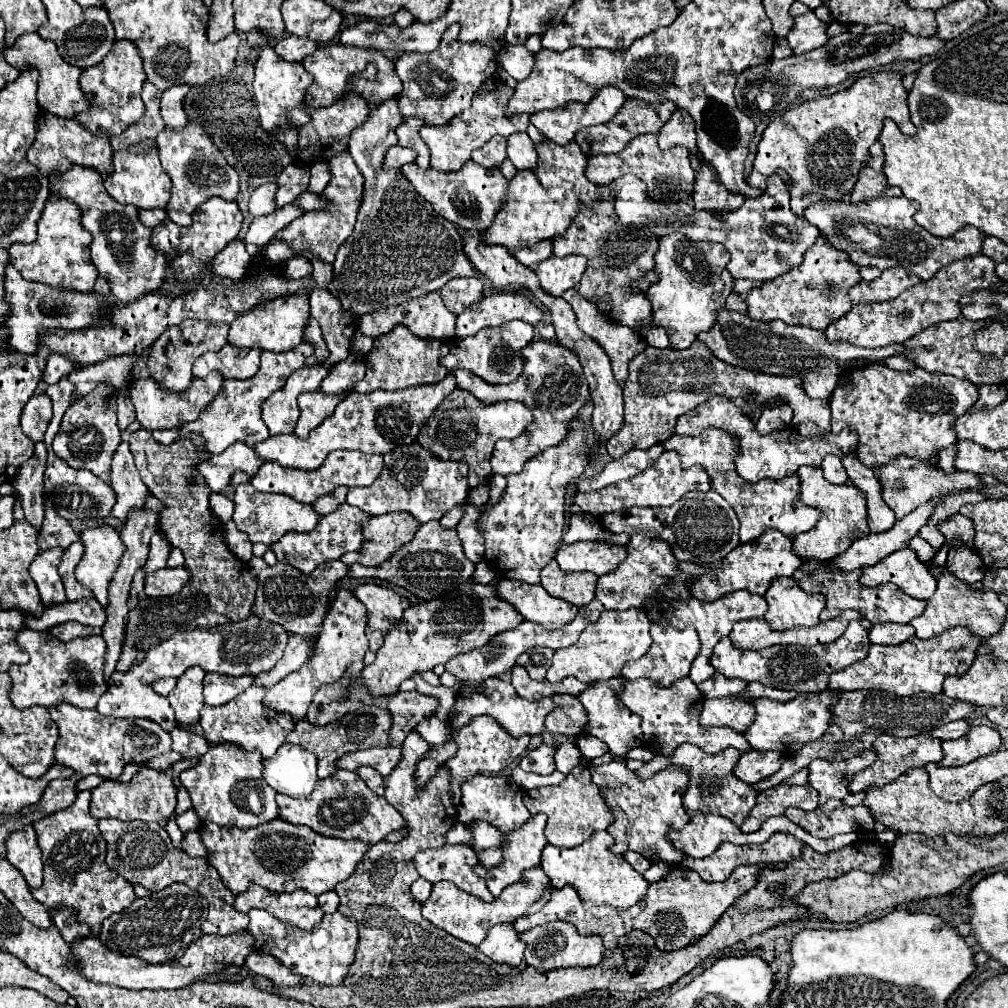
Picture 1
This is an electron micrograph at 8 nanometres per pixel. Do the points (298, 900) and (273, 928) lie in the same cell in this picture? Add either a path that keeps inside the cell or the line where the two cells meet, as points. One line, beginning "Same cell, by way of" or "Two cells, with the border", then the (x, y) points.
Two cells, with the border (248, 913), (253, 909), (266, 910), (266, 912), (275, 916), (278, 920), (292, 924), (292, 926), (302, 930), (311, 930), (322, 920), (325, 913)

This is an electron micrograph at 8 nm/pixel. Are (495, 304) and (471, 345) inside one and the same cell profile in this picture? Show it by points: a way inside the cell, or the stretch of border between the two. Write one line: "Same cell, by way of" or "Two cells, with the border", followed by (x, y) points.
Two cells, with the border (455, 337), (465, 338), (466, 336), (473, 336), (484, 328), (503, 326), (512, 320), (521, 320), (536, 327)

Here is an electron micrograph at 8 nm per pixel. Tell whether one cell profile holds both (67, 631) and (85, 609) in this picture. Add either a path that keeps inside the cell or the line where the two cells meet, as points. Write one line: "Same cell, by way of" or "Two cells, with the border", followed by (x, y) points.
Two cells, with the border (49, 631), (56, 624), (73, 621), (93, 627), (102, 627)

